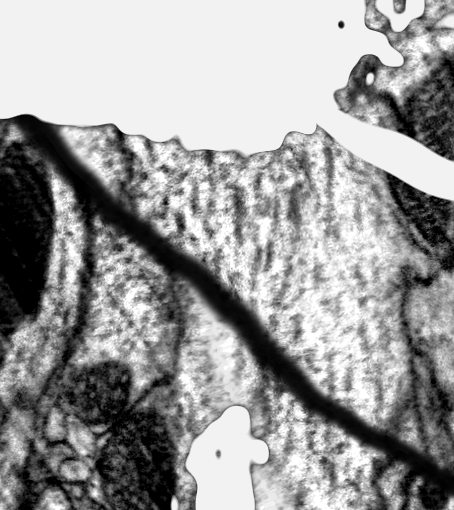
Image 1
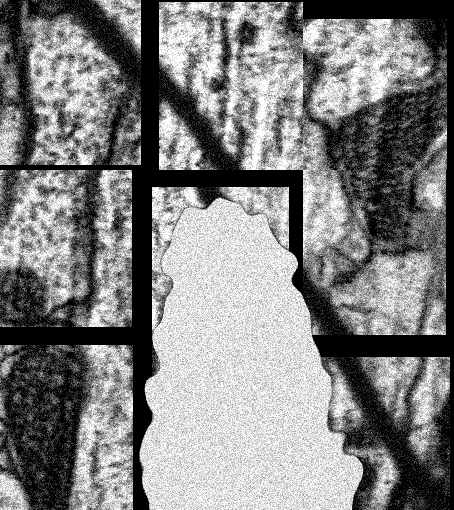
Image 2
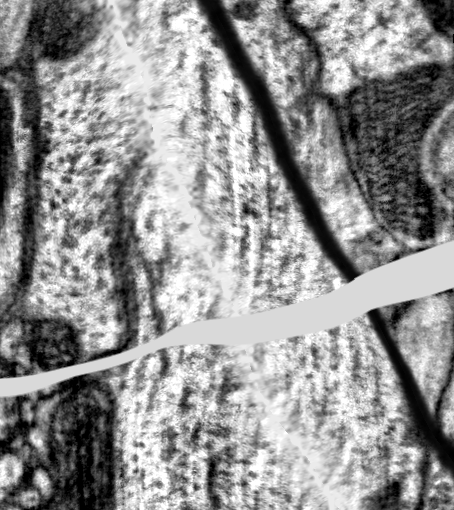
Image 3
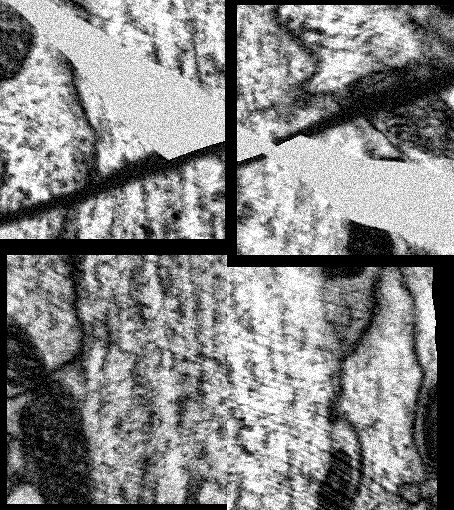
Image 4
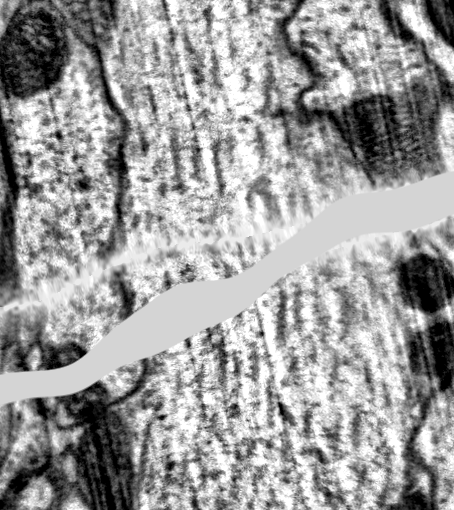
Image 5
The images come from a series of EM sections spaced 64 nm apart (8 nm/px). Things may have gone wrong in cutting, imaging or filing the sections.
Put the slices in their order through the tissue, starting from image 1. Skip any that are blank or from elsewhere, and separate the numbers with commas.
1, 2, 3, 4, 5

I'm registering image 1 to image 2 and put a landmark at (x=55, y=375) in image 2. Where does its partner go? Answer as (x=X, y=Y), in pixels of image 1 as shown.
(x=144, y=456)

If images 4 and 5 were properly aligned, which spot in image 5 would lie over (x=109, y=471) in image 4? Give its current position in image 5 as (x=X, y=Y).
(x=156, y=487)

